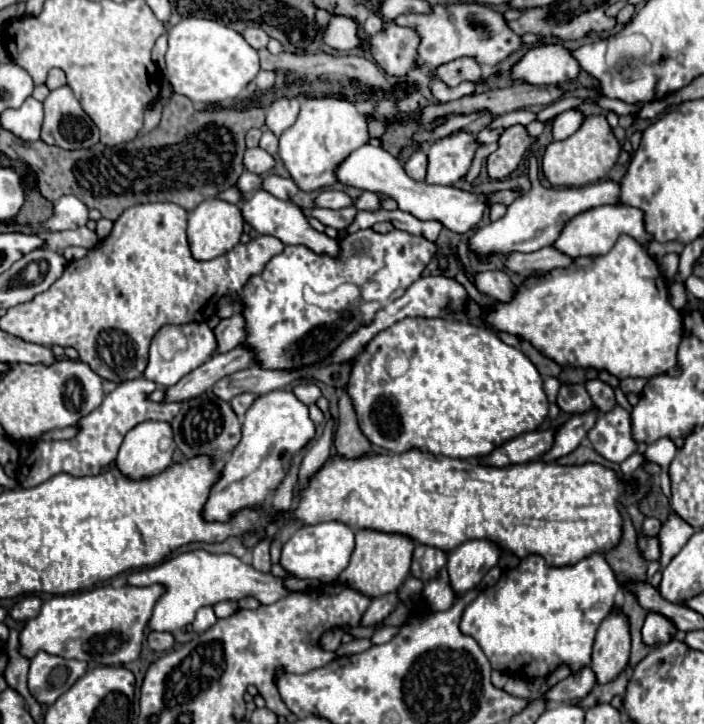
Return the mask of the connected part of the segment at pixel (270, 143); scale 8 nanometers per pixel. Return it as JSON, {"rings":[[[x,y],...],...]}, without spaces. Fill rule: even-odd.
{"rings":[[[265,131],[263,137],[261,137],[259,147],[265,149],[265,151],[269,151],[273,157],[277,157],[277,151],[279,151],[279,137],[277,137],[273,131]]]}

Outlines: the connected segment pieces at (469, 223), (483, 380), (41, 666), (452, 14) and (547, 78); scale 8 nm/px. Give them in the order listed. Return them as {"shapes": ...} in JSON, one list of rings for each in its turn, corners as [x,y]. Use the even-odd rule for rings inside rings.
{"shapes":[[[[369,143],[355,149],[351,155],[347,155],[347,159],[343,159],[343,163],[339,163],[339,167],[335,167],[335,177],[343,185],[393,197],[399,203],[401,211],[413,213],[415,217],[419,217],[423,221],[437,219],[443,223],[443,227],[447,227],[455,233],[465,233],[465,231],[477,227],[477,223],[481,221],[481,215],[485,211],[485,195],[471,195],[457,187],[443,187],[443,185],[429,185],[423,181],[413,181],[411,177],[407,177],[407,173],[403,171],[403,165],[393,155],[389,155],[385,149],[373,147]]],[[[403,319],[403,323],[375,335],[353,363],[347,393],[359,415],[359,429],[373,445],[391,453],[415,447],[455,459],[481,457],[521,433],[535,431],[545,421],[549,407],[539,371],[519,349],[503,343],[499,335],[481,325],[457,319]],[[391,351],[403,351],[411,361],[409,371],[395,379],[387,373],[387,355]]],[[[39,651],[29,667],[29,691],[39,703],[51,705],[85,673],[87,663],[79,659],[59,659],[57,655]]],[[[451,3],[431,5],[429,13],[407,13],[393,19],[401,27],[411,27],[419,35],[419,57],[431,67],[455,61],[459,57],[471,57],[479,65],[497,65],[521,47],[521,37],[515,35],[501,13],[489,9],[483,3]]],[[[539,43],[511,67],[511,81],[529,85],[559,85],[579,75],[579,63],[565,45]]]]}

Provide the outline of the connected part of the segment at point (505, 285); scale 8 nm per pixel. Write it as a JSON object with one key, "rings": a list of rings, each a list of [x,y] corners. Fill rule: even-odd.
{"rings":[[[479,271],[473,275],[473,279],[481,295],[493,297],[497,301],[509,301],[515,293],[515,285],[505,271]]]}

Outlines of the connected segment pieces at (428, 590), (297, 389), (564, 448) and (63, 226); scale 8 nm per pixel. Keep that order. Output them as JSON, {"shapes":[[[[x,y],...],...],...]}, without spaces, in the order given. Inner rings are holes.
{"shapes":[[[[441,573],[437,579],[425,583],[423,597],[433,611],[445,611],[451,607],[451,603],[455,603],[455,599],[459,599],[459,595],[451,591],[451,583],[447,583],[447,573]]],[[[301,383],[301,385],[295,385],[291,391],[297,395],[299,401],[303,401],[303,403],[307,403],[307,405],[309,405],[309,403],[315,403],[315,401],[321,397],[319,387],[313,385],[313,383]]],[[[593,409],[583,415],[573,415],[569,421],[559,425],[559,429],[555,431],[555,443],[553,443],[551,451],[541,455],[541,461],[553,463],[559,457],[573,453],[587,437],[587,431],[591,431],[591,427],[595,425],[597,415],[599,415],[599,409]]],[[[63,195],[55,203],[53,217],[43,223],[43,229],[49,233],[59,233],[67,229],[77,229],[87,223],[89,209],[85,207],[83,201],[79,201],[75,195]]]]}

